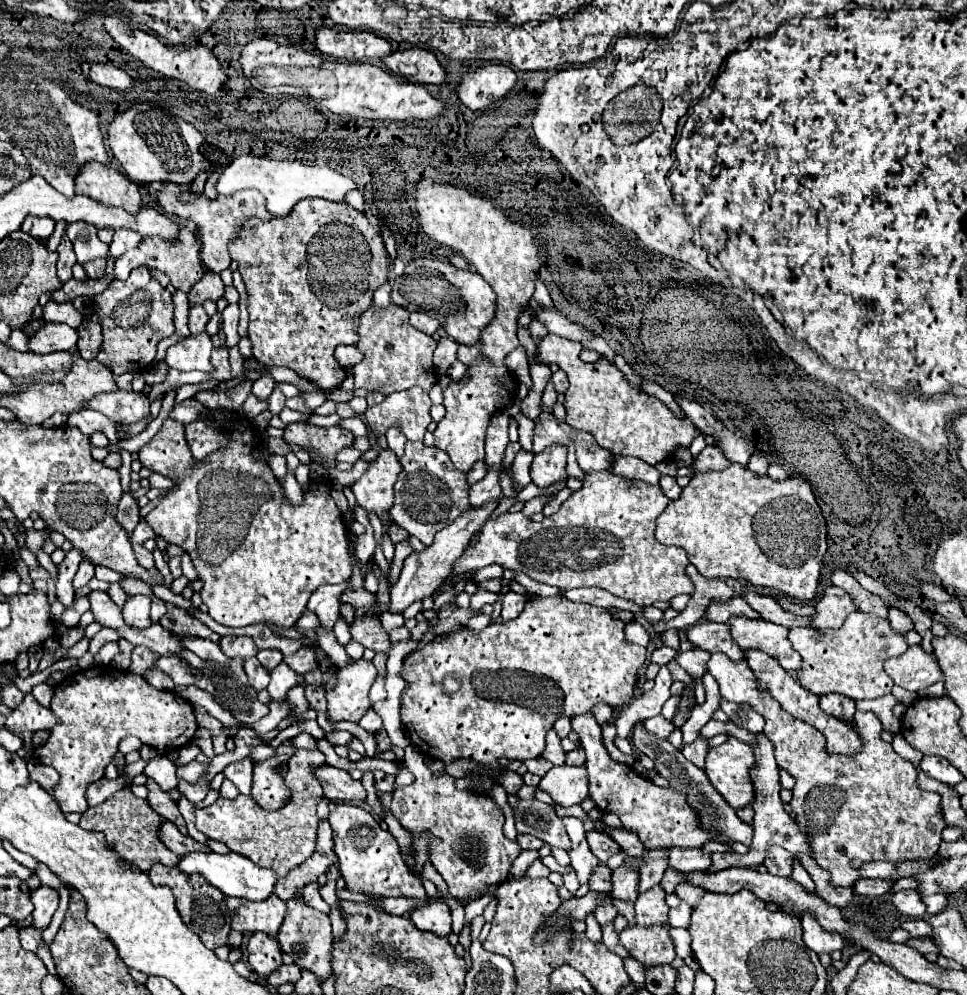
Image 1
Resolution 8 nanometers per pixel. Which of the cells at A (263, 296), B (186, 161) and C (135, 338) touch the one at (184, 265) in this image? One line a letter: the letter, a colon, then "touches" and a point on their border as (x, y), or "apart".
A: apart
B: apart
C: touches (131, 272)

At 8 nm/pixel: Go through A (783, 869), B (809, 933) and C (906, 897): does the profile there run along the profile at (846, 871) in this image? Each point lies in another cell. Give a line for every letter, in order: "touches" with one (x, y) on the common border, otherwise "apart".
A: apart
B: apart
C: apart

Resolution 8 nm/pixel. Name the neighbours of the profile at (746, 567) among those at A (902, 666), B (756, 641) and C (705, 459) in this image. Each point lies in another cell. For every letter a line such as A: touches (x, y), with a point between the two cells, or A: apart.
A: apart
B: apart
C: touches (713, 470)

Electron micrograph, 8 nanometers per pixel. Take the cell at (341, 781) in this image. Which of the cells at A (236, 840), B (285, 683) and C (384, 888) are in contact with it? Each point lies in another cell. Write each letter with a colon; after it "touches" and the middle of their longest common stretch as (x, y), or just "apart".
A: touches (316, 769)
B: apart
C: touches (348, 803)

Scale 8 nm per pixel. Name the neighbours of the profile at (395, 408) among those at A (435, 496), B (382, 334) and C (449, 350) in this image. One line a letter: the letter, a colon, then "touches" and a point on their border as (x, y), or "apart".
A: touches (415, 440)
B: touches (409, 388)
C: apart

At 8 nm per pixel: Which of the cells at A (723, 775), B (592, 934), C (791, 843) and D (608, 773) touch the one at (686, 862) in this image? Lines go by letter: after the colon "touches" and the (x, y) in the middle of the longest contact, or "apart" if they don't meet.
A: apart
B: apart
C: touches (711, 862)
D: touches (685, 848)

